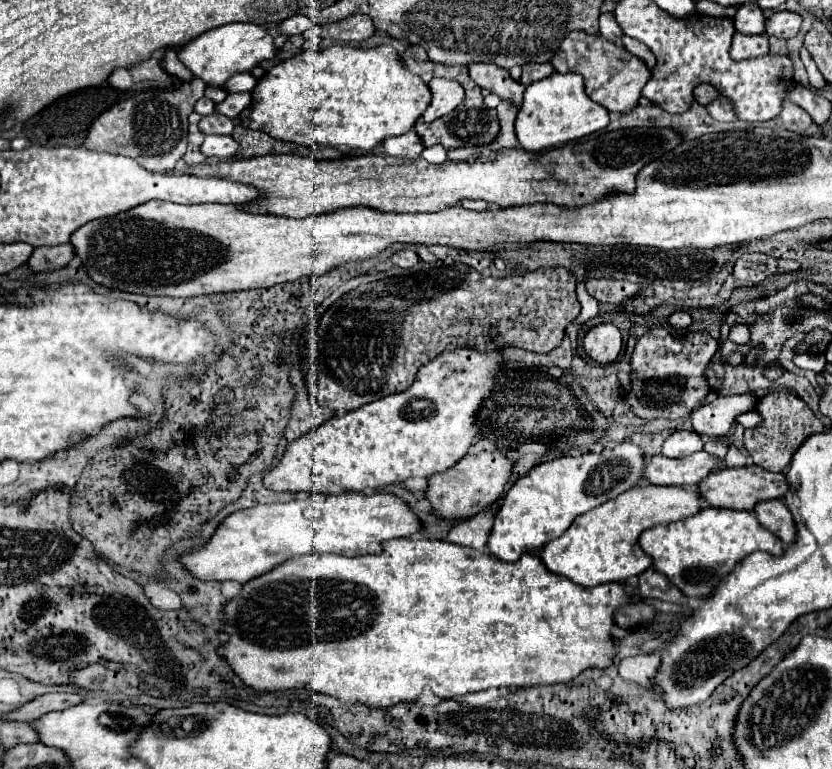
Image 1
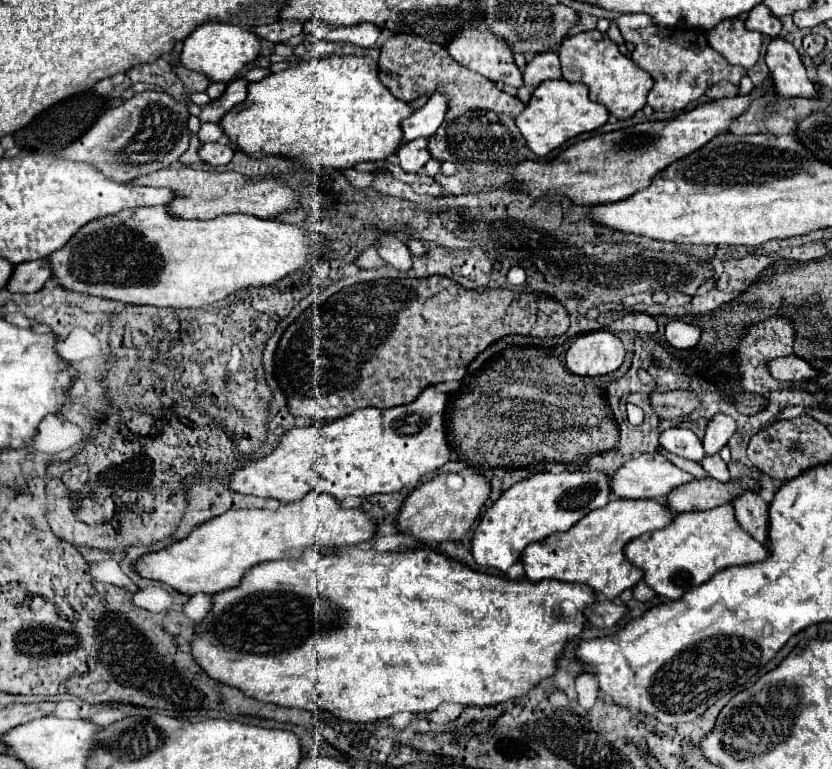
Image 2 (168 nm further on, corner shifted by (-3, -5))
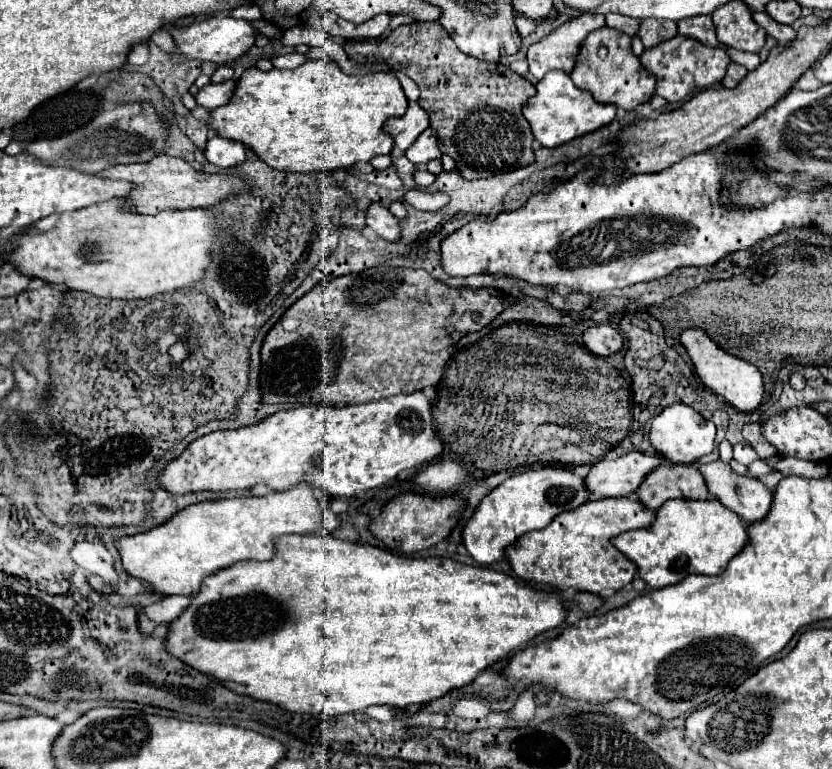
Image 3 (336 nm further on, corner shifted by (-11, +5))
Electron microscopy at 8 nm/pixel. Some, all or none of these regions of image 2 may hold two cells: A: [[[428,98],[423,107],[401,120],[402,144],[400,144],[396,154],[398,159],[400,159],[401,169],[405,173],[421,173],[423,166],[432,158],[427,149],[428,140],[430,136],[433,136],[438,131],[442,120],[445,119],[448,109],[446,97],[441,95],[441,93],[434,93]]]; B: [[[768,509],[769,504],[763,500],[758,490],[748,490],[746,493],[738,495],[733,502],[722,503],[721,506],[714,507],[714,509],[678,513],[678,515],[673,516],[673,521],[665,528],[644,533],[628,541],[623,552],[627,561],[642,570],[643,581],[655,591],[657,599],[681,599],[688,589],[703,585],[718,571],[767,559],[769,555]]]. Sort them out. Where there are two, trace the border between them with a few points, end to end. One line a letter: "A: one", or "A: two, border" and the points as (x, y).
A: two, border (428, 139), (426, 137), (417, 137), (411, 141), (402, 142)
B: two, border (732, 502), (733, 517), (736, 521), (756, 540), (767, 546)

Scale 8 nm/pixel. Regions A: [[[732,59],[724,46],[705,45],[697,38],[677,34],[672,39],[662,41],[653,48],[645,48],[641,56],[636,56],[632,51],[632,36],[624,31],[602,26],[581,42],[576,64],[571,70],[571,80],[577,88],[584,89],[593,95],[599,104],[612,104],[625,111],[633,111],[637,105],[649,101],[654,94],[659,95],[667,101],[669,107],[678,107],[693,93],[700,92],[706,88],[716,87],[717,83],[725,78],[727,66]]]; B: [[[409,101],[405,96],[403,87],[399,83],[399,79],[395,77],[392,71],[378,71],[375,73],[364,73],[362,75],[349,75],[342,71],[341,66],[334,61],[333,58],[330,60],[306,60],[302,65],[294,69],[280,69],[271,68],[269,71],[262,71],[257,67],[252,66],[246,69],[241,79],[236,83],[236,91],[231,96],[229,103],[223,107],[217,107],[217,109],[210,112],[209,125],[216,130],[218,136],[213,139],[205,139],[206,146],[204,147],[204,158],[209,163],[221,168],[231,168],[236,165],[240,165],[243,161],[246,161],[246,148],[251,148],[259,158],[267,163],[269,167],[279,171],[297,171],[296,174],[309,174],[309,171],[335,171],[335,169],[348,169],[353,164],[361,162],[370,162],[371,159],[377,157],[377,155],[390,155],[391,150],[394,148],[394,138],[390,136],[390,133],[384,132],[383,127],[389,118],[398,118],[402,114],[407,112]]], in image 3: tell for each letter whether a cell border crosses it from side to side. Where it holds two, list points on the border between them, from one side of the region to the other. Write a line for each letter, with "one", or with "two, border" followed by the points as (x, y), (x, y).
A: two, border (640, 56), (640, 62), (653, 75), (655, 81), (654, 93)
B: two, border (218, 136), (233, 138), (247, 146)

